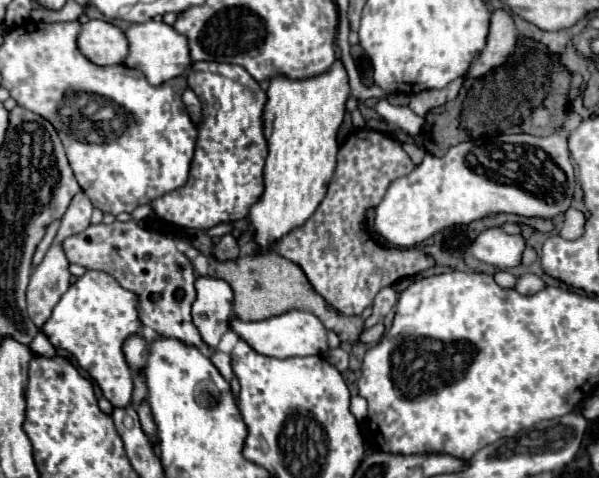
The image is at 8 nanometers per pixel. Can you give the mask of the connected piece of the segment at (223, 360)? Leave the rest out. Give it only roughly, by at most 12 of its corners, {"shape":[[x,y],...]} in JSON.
{"shape":[[214,351],[210,361],[226,381],[234,377],[230,355]]}

